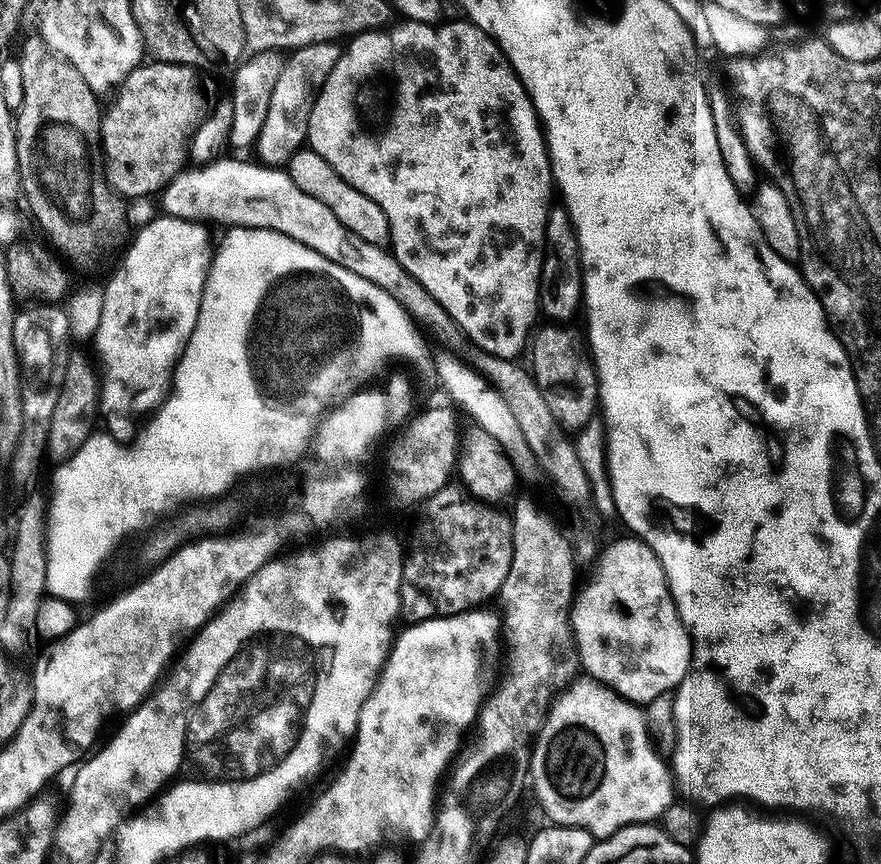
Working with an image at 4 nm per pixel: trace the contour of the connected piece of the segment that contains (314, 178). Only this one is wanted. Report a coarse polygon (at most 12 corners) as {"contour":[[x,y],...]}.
{"contour":[[316,151],[289,157],[287,179],[324,202],[349,235],[379,244],[386,216]]}

